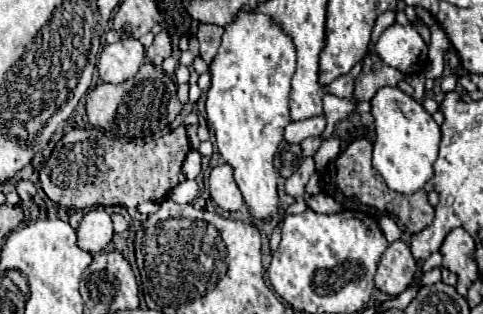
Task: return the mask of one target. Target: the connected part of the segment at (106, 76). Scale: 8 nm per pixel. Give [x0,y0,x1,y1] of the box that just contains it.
[98,39,144,83]

